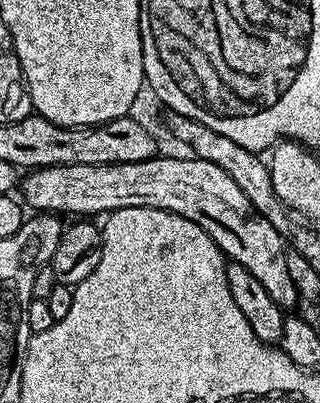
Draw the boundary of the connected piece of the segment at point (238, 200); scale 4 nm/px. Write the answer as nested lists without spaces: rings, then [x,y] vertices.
[[[156,154],[148,160],[141,162],[125,162],[124,164],[57,164],[48,168],[36,168],[28,171],[22,177],[21,188],[23,196],[21,200],[28,209],[38,210],[43,214],[64,214],[68,212],[71,218],[95,218],[98,212],[110,214],[122,208],[156,208],[173,214],[181,214],[181,218],[189,218],[189,222],[197,222],[209,238],[223,252],[232,263],[245,266],[255,278],[269,290],[269,298],[277,302],[280,308],[291,310],[294,304],[300,303],[297,286],[293,286],[293,278],[289,278],[289,262],[287,261],[288,245],[285,238],[260,214],[245,198],[245,190],[233,182],[221,166],[217,166],[208,160],[200,160],[190,154],[184,156],[162,156]]]

